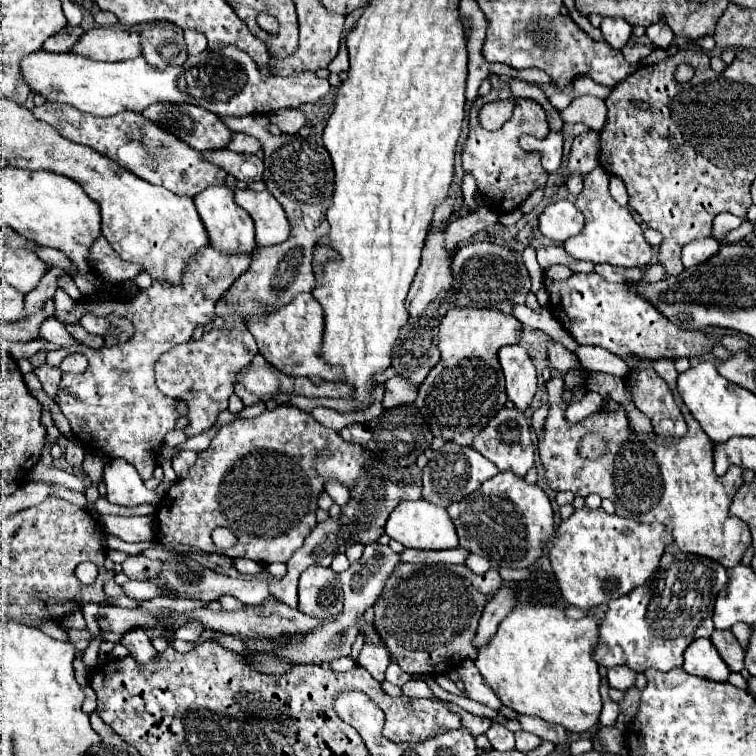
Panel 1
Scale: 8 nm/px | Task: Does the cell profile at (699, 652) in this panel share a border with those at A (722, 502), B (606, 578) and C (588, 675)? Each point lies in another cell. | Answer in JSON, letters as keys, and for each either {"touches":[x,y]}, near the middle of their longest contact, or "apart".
{"A":"apart","B":"apart","C":"apart"}

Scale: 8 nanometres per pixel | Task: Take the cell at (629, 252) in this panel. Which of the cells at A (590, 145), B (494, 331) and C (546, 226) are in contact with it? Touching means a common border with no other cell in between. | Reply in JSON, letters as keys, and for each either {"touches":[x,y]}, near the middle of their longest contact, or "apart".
{"A":{"touches":[590,171]},"B":"apart","C":{"touches":[583,224]}}

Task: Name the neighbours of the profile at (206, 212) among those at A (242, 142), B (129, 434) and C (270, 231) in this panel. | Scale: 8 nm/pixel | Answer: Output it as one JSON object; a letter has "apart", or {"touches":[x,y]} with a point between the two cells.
{"A":"apart","B":{"touches":[226,253]},"C":{"touches":[244,210]}}

